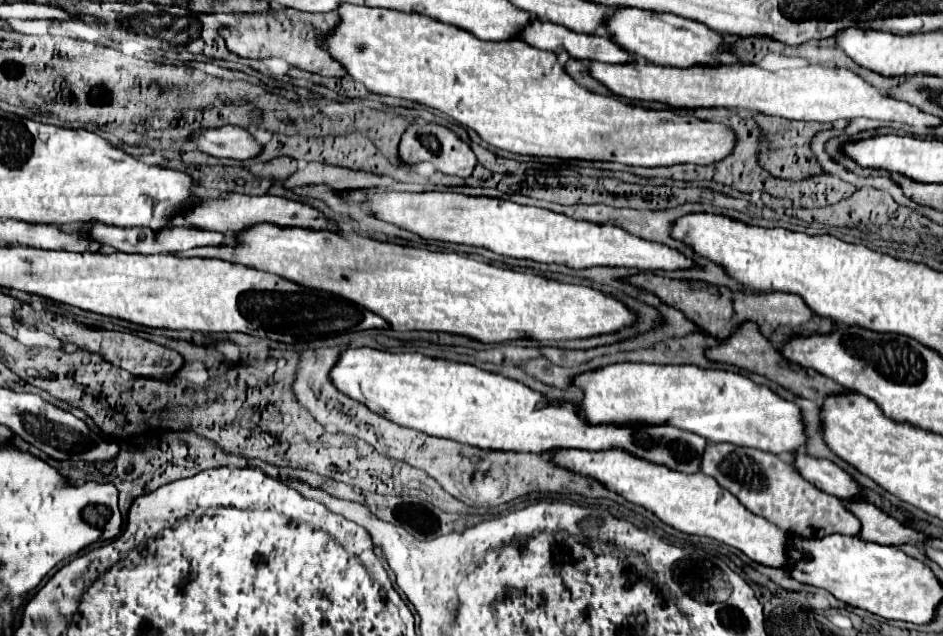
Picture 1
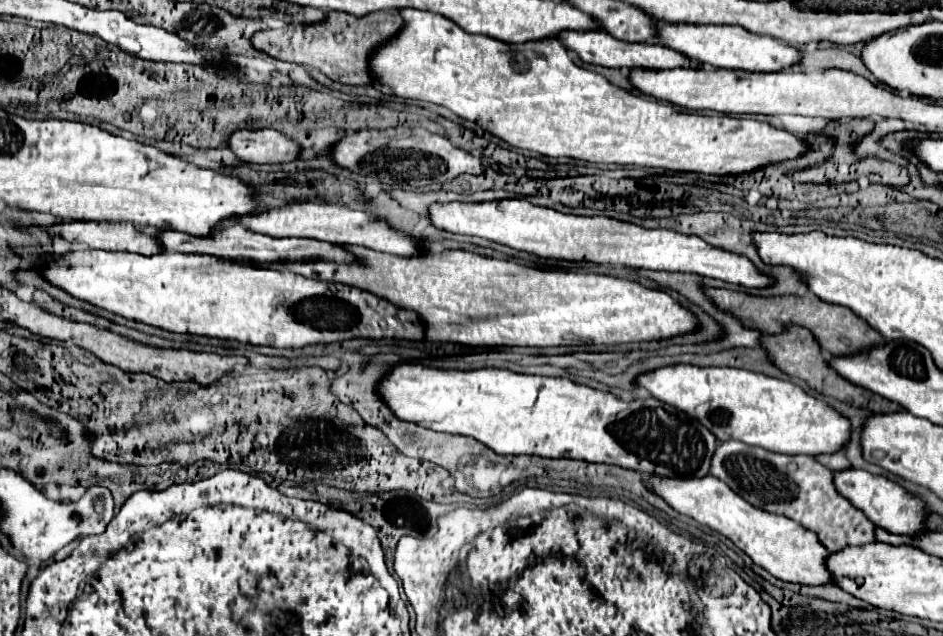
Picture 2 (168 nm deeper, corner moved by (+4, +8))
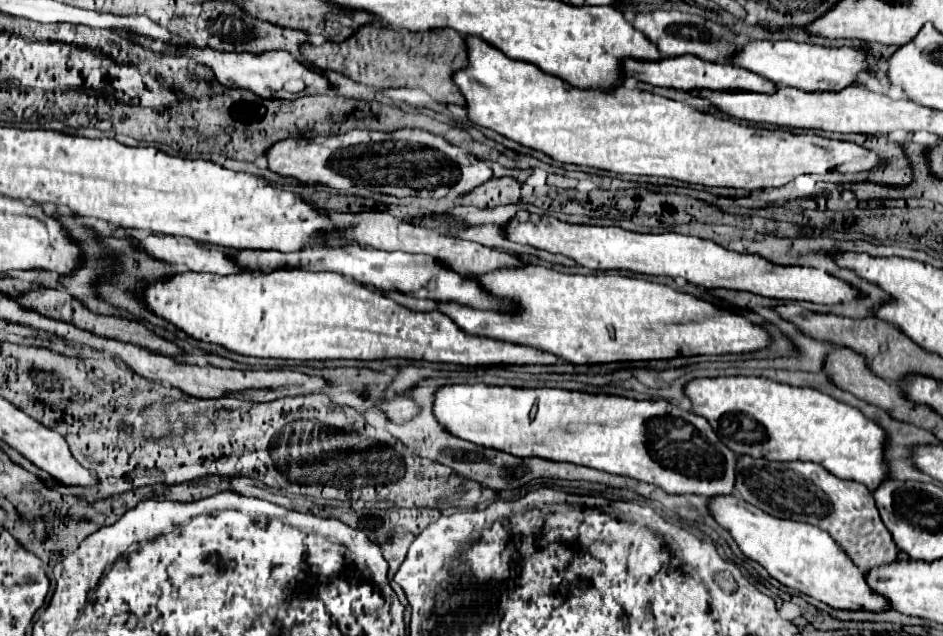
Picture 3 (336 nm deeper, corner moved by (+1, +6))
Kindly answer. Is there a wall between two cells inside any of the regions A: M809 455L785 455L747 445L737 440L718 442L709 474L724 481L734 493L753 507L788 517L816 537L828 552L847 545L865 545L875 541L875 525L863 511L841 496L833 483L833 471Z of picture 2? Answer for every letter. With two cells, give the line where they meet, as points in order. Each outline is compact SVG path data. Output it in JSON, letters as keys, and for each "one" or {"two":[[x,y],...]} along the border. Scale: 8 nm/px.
{"A":"one"}

